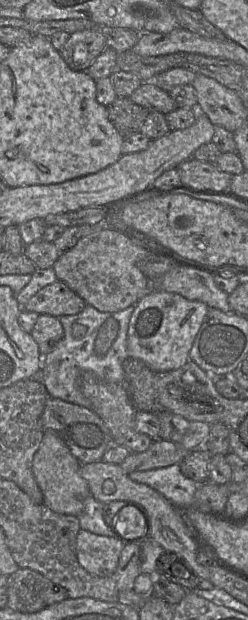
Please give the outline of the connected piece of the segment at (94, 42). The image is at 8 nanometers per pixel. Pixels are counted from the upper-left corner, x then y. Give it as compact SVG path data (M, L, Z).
M100 26L70 34L59 51L67 65L74 71L87 71L93 61L106 49L105 30Z

